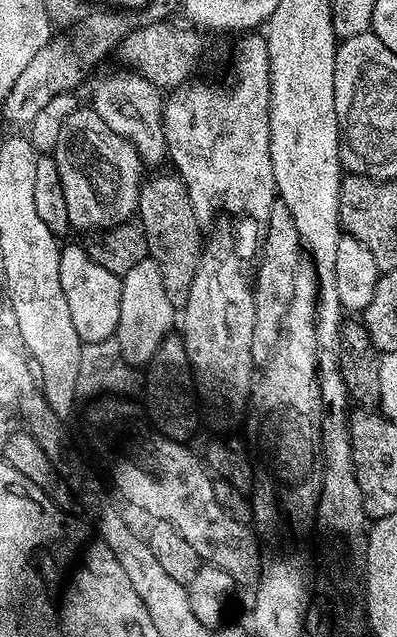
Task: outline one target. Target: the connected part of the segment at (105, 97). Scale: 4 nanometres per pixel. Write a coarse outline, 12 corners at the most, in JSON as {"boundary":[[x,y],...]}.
{"boundary":[[107,73],[90,108],[139,152],[165,161],[164,94],[140,73]]}

